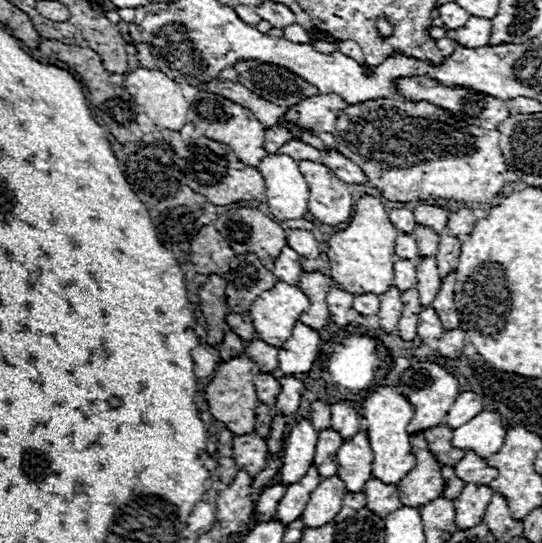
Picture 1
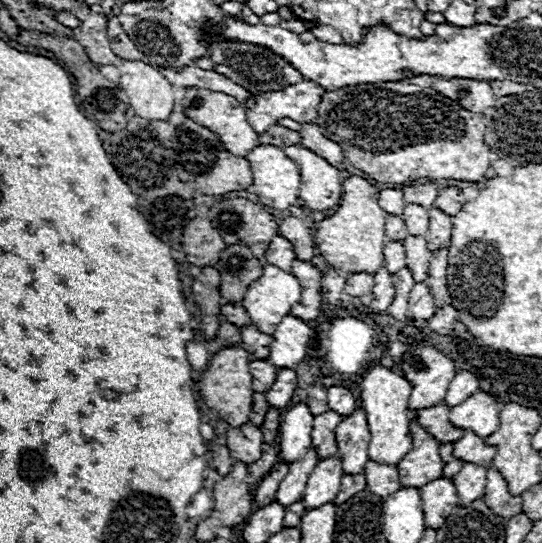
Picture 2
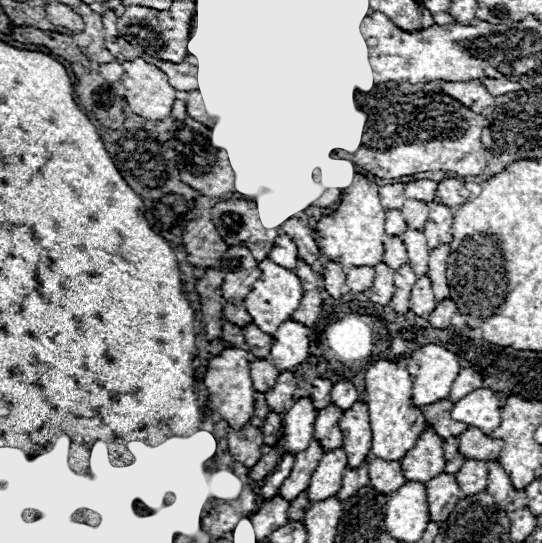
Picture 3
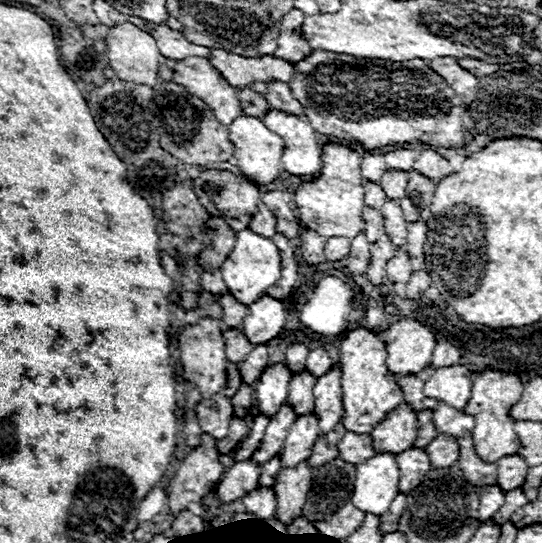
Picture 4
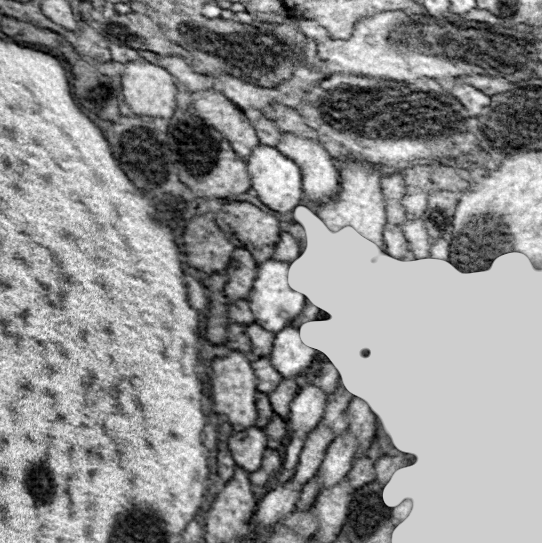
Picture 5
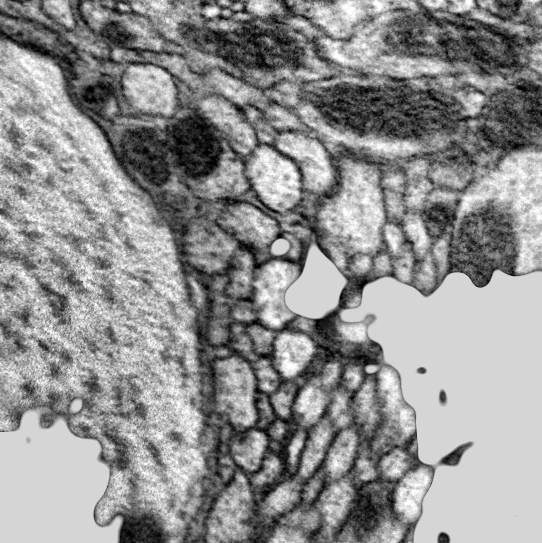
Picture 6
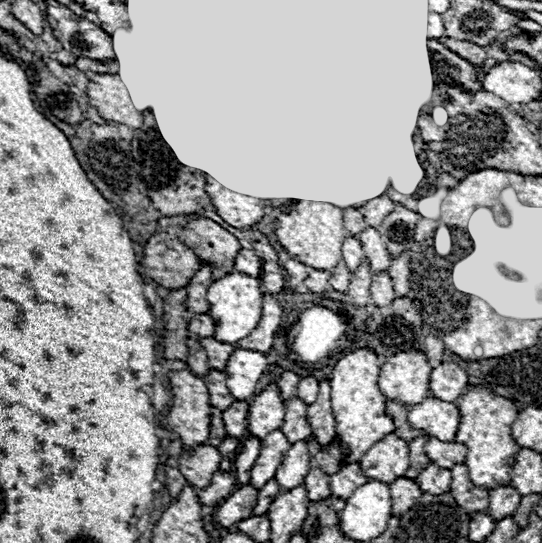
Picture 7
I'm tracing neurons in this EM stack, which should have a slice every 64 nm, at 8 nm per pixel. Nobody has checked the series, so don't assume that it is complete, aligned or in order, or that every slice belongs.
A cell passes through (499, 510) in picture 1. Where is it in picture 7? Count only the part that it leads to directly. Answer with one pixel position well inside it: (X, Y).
(471, 498)

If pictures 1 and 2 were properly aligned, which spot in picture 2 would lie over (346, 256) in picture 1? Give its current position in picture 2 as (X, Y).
(336, 243)

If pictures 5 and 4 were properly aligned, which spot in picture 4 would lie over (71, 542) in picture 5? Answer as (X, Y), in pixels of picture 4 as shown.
(35, 503)

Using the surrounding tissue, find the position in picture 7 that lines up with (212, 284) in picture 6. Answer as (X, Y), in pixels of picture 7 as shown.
(168, 297)

